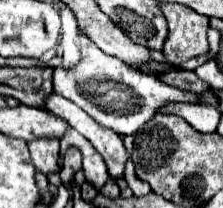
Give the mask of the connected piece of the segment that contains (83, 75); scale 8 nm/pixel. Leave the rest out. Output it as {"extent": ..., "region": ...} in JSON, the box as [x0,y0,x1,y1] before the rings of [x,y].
{"extent":[54,36,202,134],"region":[[[80,36],[80,62],[72,68],[54,68],[54,90],[80,106],[100,126],[114,130],[116,134],[134,134],[144,126],[160,108],[168,104],[202,104],[196,92],[186,92],[164,84],[154,74],[144,74],[118,58],[104,54],[90,38]]]}

